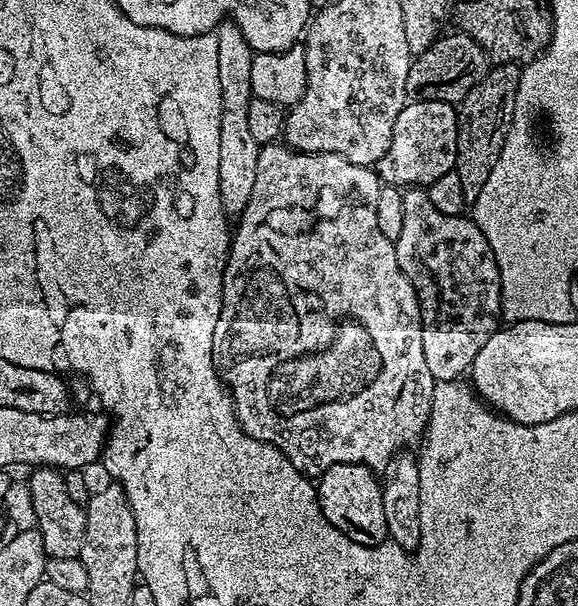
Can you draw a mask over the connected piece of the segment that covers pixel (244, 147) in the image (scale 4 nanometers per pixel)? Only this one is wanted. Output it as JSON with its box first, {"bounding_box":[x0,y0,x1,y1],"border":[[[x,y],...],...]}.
{"bounding_box":[215,22,260,218],"border":[[[224,22],[215,29],[217,38],[217,82],[219,83],[219,149],[217,150],[217,182],[219,206],[224,217],[238,218],[249,206],[253,181],[257,178],[260,145],[249,130],[249,102],[253,99],[249,77],[253,58],[249,42],[233,22]]]}

